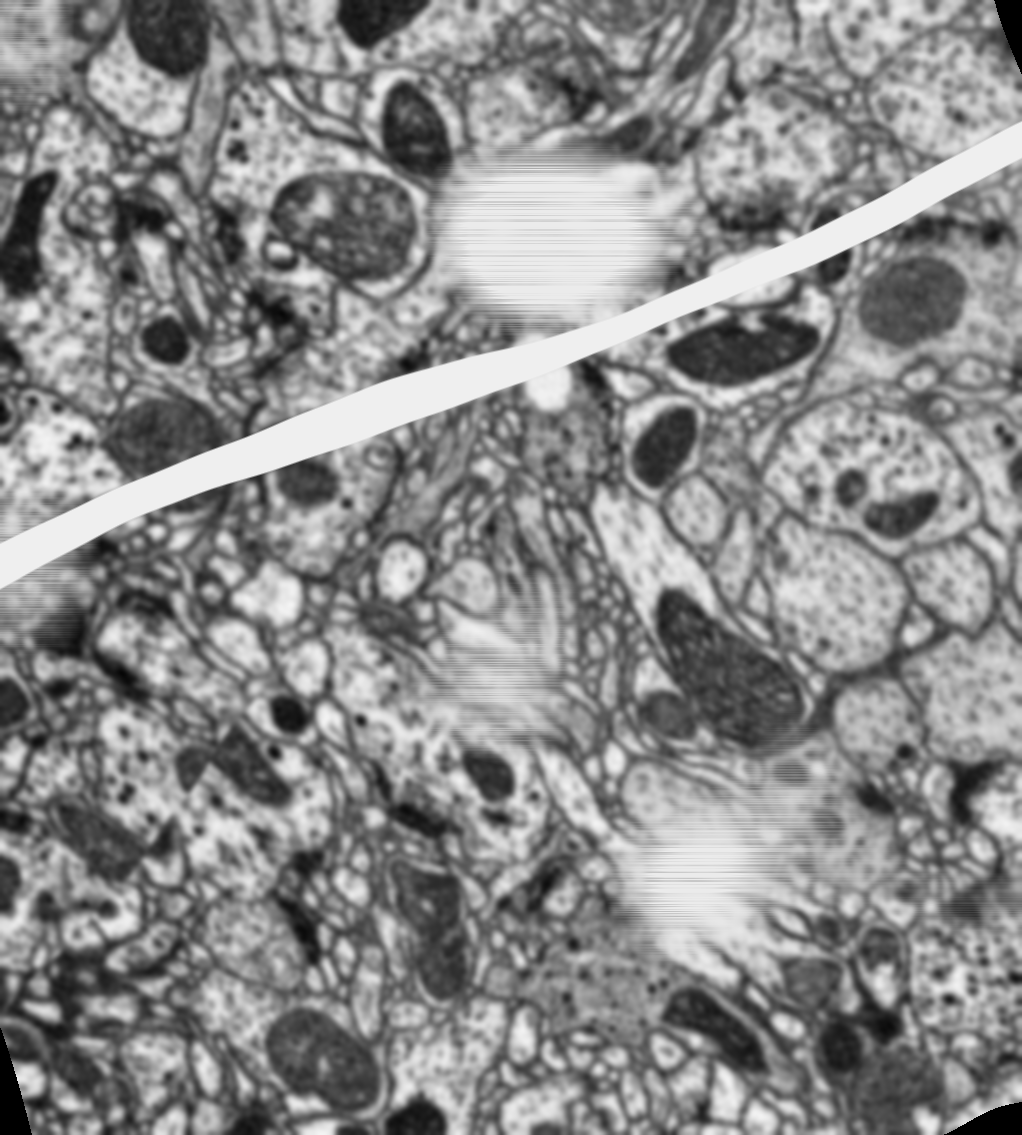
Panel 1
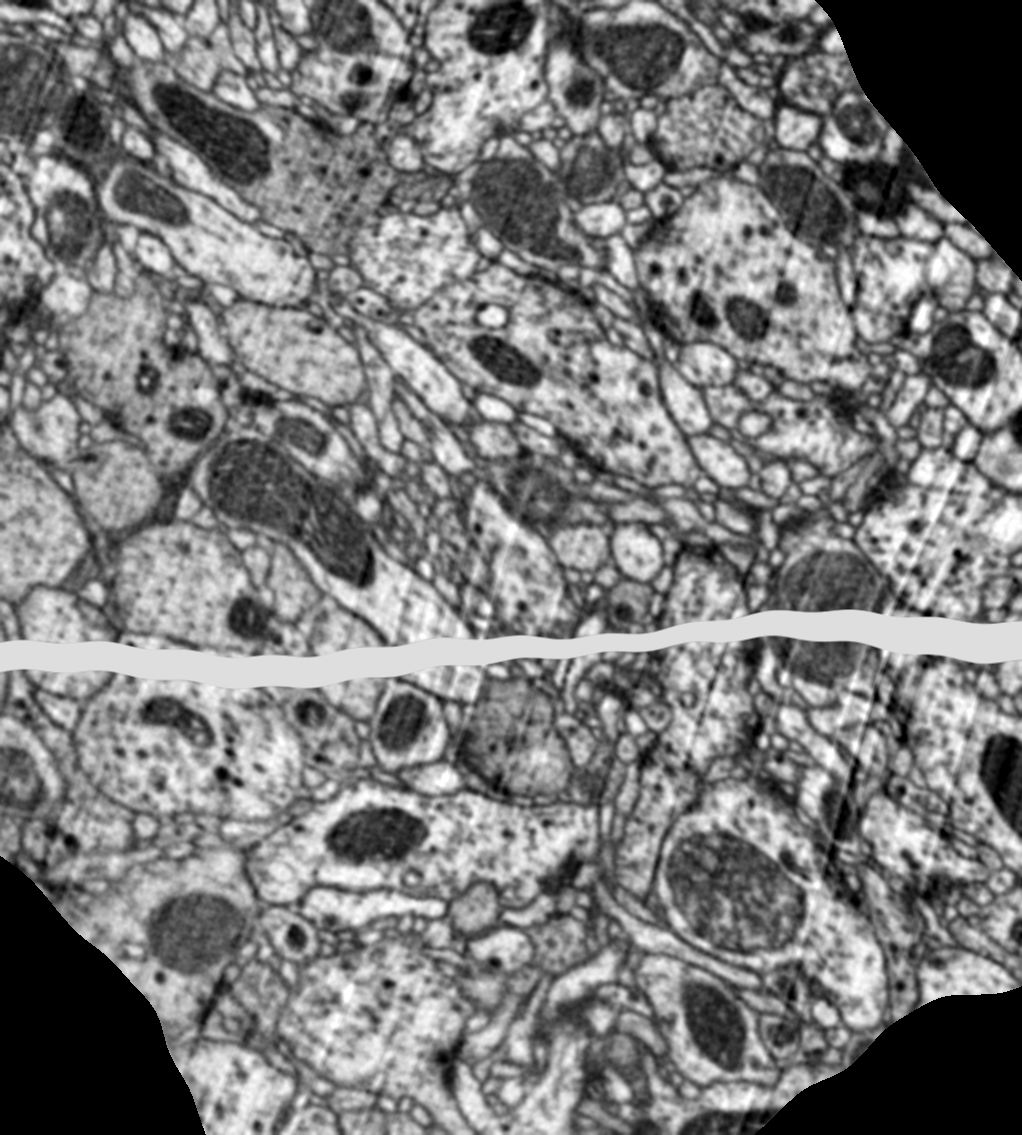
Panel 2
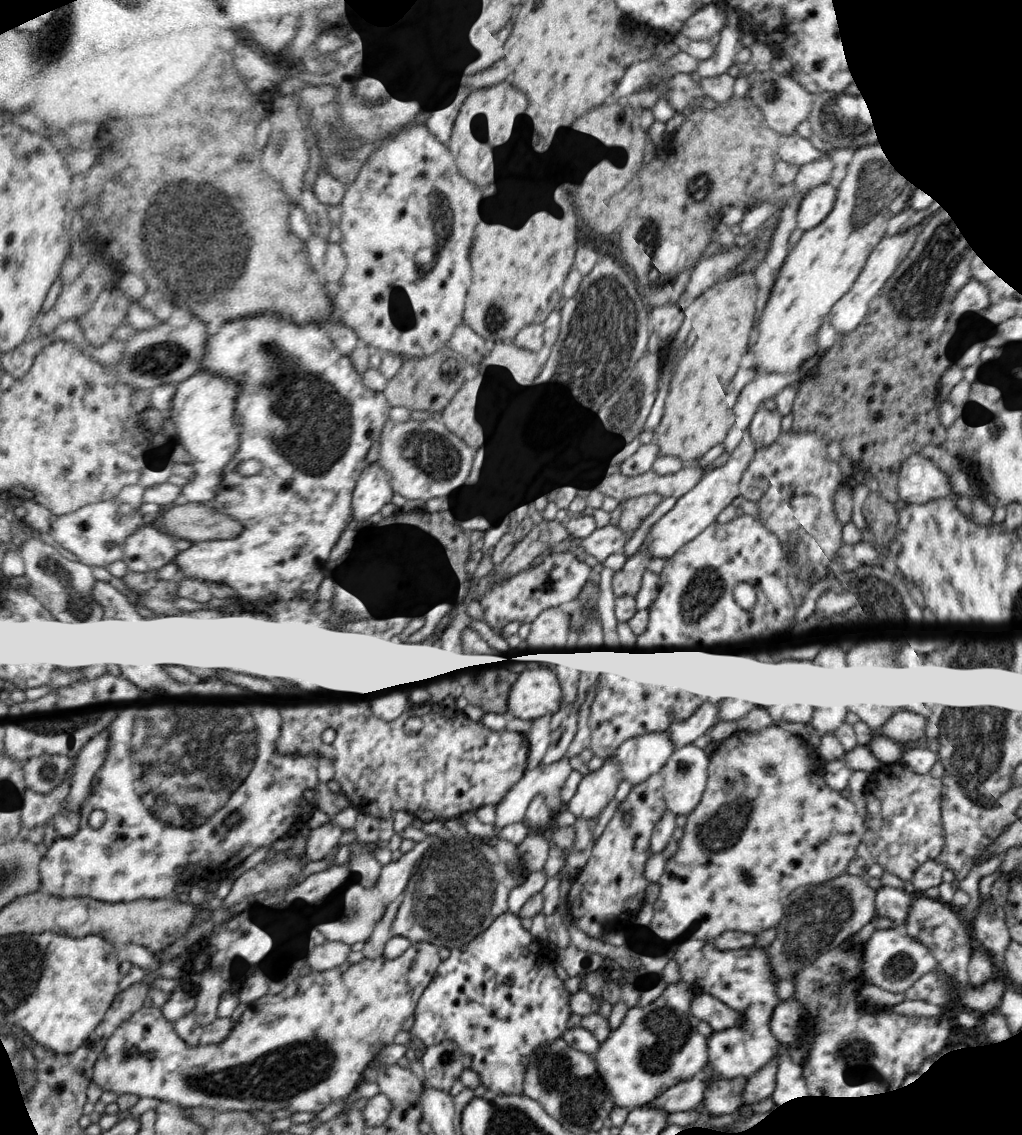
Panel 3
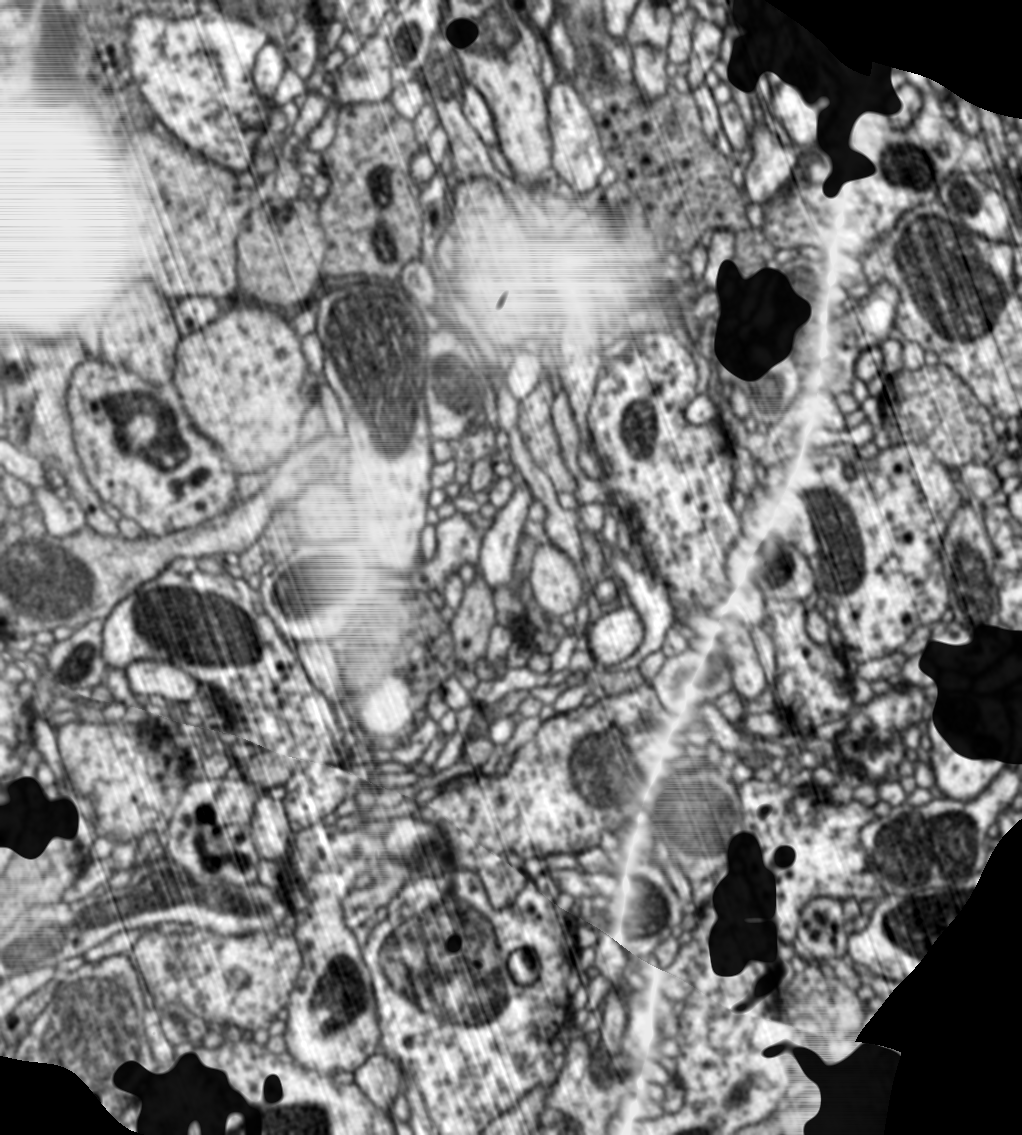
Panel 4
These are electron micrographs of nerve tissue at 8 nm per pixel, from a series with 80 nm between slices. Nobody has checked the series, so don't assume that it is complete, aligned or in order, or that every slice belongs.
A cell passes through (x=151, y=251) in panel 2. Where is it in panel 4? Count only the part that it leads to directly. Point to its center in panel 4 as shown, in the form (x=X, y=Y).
(x=478, y=114)

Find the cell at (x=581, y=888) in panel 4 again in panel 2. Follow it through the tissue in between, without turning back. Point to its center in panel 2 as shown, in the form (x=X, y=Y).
(x=848, y=709)

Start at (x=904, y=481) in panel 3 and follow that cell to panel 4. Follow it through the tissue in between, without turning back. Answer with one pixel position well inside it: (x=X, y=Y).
(x=773, y=163)

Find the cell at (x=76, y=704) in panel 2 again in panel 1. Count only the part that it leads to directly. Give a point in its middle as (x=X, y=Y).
(x=1000, y=556)

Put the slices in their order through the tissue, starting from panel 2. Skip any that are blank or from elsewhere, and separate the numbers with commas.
2, 3, 1, 4

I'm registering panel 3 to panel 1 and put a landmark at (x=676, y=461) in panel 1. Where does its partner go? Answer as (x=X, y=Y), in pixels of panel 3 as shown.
(x=439, y=443)

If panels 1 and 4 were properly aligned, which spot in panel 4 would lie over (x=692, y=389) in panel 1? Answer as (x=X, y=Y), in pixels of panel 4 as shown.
(x=261, y=612)

